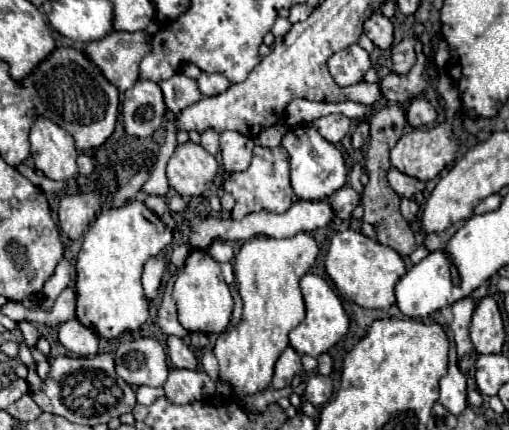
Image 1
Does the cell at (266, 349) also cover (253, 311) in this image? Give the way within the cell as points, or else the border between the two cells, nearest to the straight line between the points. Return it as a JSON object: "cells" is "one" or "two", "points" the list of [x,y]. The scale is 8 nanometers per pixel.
{"cells":"one","points":[[258,330]]}

